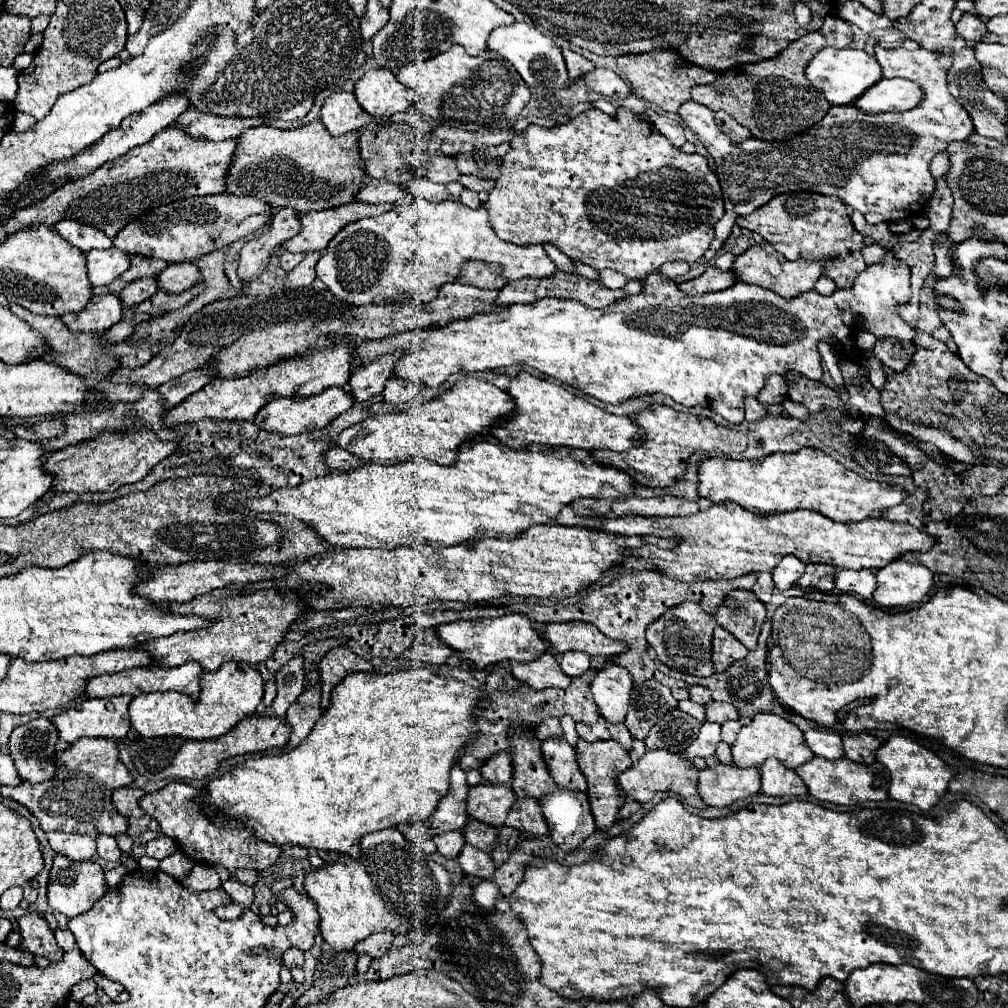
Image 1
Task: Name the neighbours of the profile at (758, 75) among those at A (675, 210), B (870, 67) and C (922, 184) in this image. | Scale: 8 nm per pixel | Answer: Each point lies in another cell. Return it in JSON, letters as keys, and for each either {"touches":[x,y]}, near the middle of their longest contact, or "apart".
{"A":"apart","B":{"touches":[810,82]},"C":{"touches":[794,135]}}

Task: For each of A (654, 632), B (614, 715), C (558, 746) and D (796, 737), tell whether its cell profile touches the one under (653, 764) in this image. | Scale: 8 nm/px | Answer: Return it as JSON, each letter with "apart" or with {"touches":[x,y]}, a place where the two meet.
{"A":"apart","B":"apart","C":"apart","D":"apart"}

